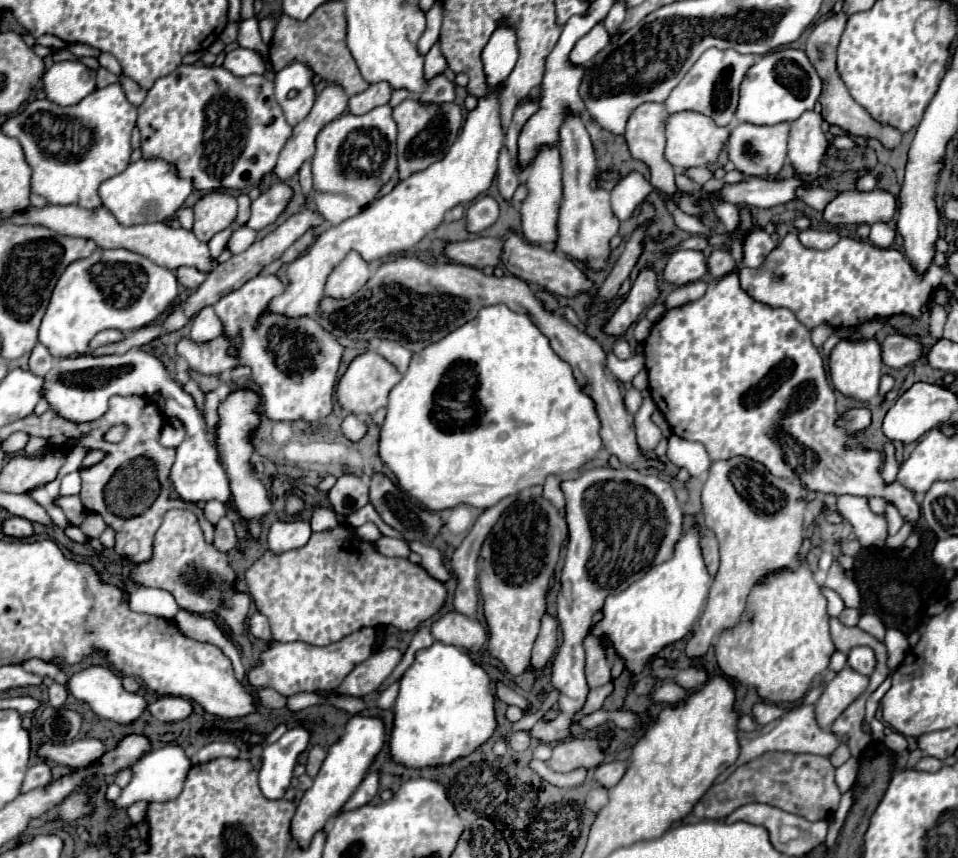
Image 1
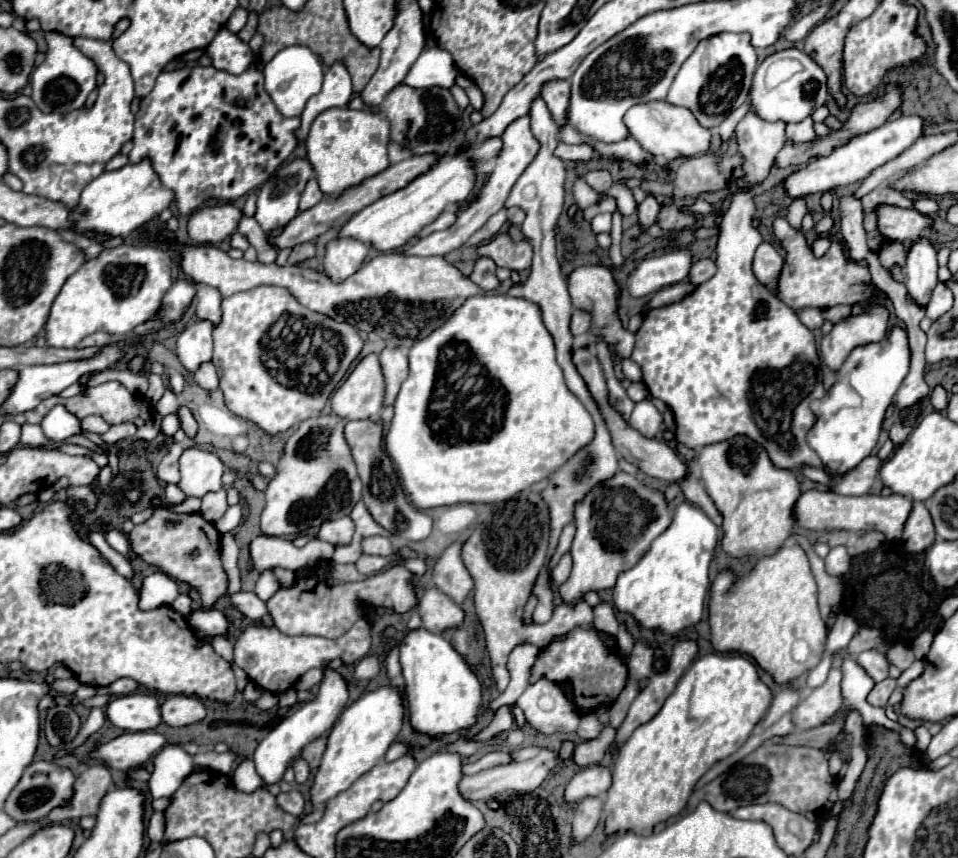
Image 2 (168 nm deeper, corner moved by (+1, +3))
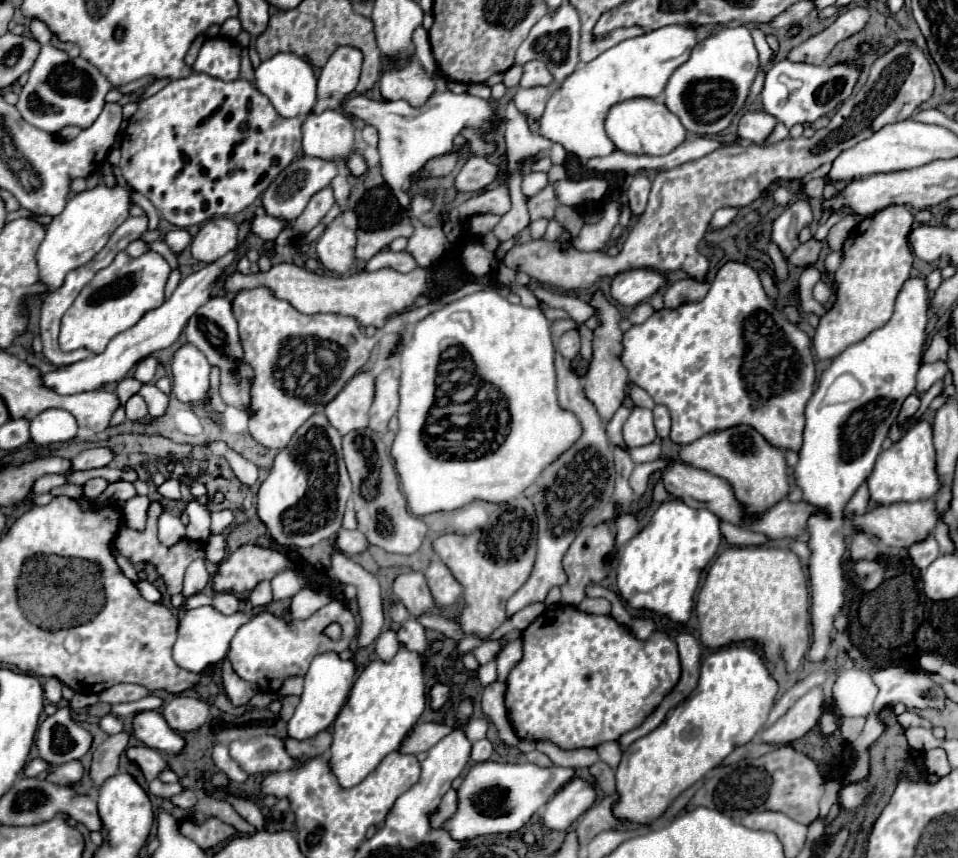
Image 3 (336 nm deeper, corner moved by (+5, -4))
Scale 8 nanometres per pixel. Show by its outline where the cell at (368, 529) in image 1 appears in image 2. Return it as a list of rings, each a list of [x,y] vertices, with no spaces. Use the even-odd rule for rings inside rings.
[[[345,516],[345,518],[323,522],[319,532],[317,532],[317,538],[325,540],[325,542],[331,542],[333,546],[341,546],[341,544],[351,542],[353,532],[355,532],[355,524],[349,516]]]

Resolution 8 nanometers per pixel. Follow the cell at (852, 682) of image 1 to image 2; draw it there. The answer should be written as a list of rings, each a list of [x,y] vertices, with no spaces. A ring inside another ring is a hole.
[[[833,668],[823,686],[811,690],[811,694],[793,710],[793,722],[799,730],[821,726],[831,720],[843,706],[841,694],[841,668]]]

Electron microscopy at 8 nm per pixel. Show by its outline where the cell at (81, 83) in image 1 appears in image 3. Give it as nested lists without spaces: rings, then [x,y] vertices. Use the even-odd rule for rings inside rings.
[[[33,19],[29,29],[33,37],[41,43],[41,53],[29,71],[29,81],[23,85],[15,107],[27,123],[51,135],[59,133],[65,125],[87,129],[89,125],[93,125],[93,121],[105,107],[105,95],[113,89],[111,83],[89,61],[81,57],[71,59],[65,51],[53,47],[49,41],[51,31],[41,19]]]

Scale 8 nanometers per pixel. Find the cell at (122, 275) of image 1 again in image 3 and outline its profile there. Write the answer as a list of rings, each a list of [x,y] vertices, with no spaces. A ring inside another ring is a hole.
[[[119,251],[113,263],[101,269],[83,287],[73,305],[63,315],[59,349],[69,353],[85,347],[91,353],[101,353],[115,335],[137,325],[137,321],[149,309],[157,309],[165,301],[163,289],[169,279],[169,273],[171,273],[169,263],[155,251],[147,251],[137,259],[129,257],[125,251]]]

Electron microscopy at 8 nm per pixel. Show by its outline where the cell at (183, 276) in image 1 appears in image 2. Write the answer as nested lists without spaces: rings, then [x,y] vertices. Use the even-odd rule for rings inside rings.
[[[199,282],[195,286],[197,286],[197,294],[195,294],[195,298],[197,298],[197,318],[211,320],[213,324],[217,324],[219,318],[221,318],[221,308],[219,308],[221,294],[215,288],[205,286],[203,282]]]

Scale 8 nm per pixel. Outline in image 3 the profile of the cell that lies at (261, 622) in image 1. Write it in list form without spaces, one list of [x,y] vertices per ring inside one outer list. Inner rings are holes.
[[[215,593],[211,607],[221,611],[223,615],[233,615],[239,609],[239,599],[231,593]]]

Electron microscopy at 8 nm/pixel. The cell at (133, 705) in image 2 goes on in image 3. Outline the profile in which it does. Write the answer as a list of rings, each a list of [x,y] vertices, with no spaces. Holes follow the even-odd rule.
[[[157,711],[139,713],[133,721],[133,733],[143,745],[167,755],[179,755],[185,747],[185,739],[177,731],[169,729],[167,721]]]

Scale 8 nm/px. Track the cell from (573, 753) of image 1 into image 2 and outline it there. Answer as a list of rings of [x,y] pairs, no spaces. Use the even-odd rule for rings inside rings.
[[[543,748],[539,756],[535,756],[533,760],[525,760],[525,762],[513,762],[507,766],[497,766],[485,772],[479,772],[475,776],[463,776],[463,780],[459,782],[459,792],[469,798],[469,800],[479,800],[479,798],[489,798],[493,794],[507,794],[507,796],[521,796],[521,794],[529,794],[533,792],[537,786],[541,786],[541,782],[559,766],[559,756],[549,750]]]

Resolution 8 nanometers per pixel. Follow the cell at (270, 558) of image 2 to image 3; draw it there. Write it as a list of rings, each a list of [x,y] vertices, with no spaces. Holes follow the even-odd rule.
[[[261,581],[261,583],[251,591],[249,601],[251,601],[253,605],[263,605],[263,607],[269,605],[269,603],[273,603],[273,593],[271,593],[269,581]]]

